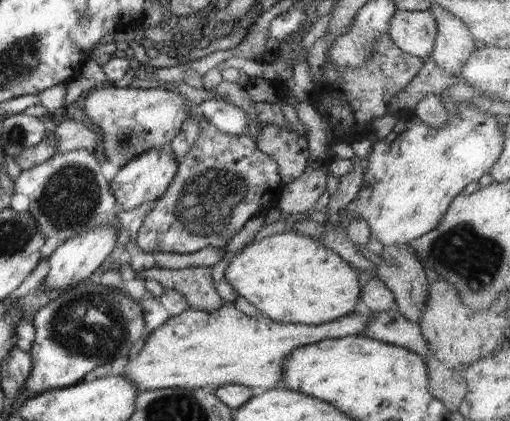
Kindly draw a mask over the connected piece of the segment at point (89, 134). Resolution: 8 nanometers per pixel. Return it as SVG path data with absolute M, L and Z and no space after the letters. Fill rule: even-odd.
M72 114L63 122L57 123L56 131L51 136L57 139L57 153L64 153L74 149L87 149L97 151L101 139L88 124L82 124L80 117Z

